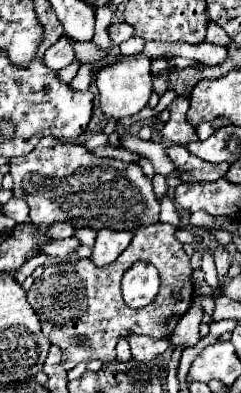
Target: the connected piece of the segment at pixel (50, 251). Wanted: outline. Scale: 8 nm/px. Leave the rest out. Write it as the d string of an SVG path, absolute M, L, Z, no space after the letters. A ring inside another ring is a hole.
M75 237L54 240L42 246L42 252L53 258L67 258L81 245Z

